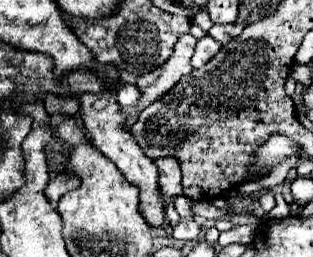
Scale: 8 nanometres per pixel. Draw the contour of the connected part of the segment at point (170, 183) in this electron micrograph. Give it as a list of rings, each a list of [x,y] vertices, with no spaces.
[[[161,157],[161,159],[155,161],[155,165],[159,169],[159,191],[161,191],[161,197],[165,201],[171,201],[177,195],[181,195],[183,193],[183,189],[181,189],[181,169],[179,169],[177,159]]]

